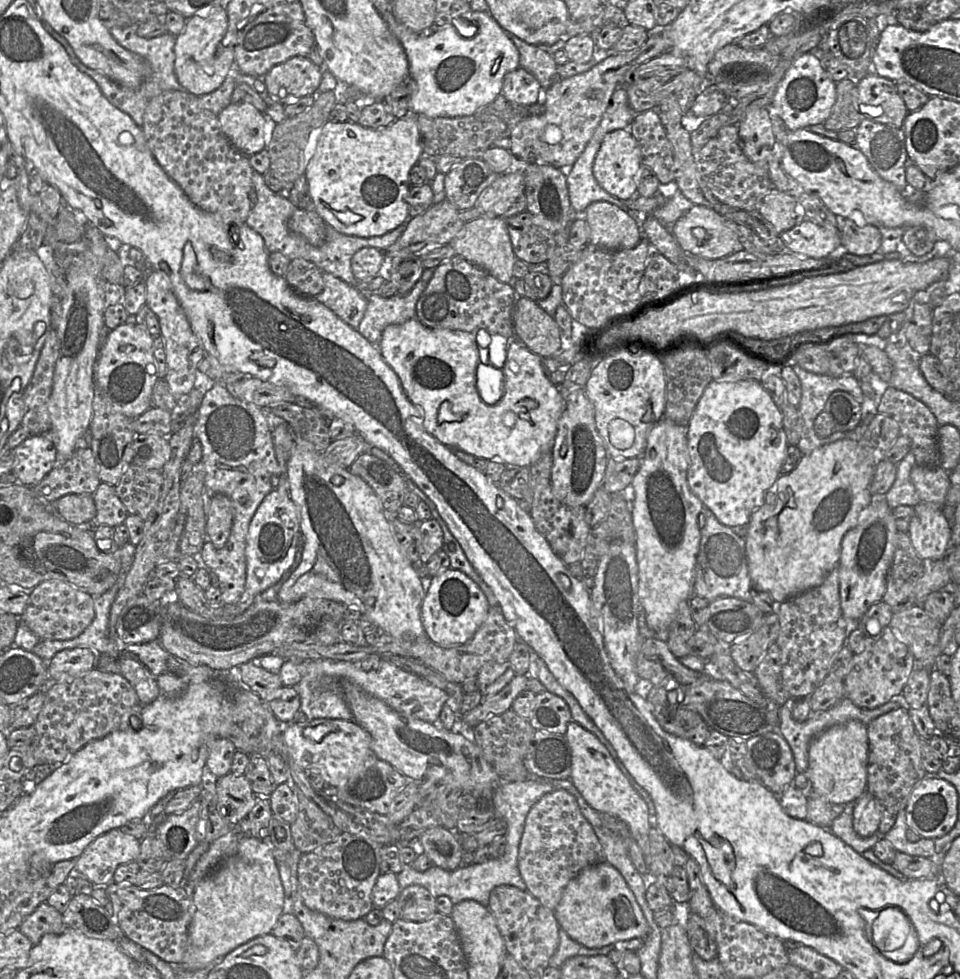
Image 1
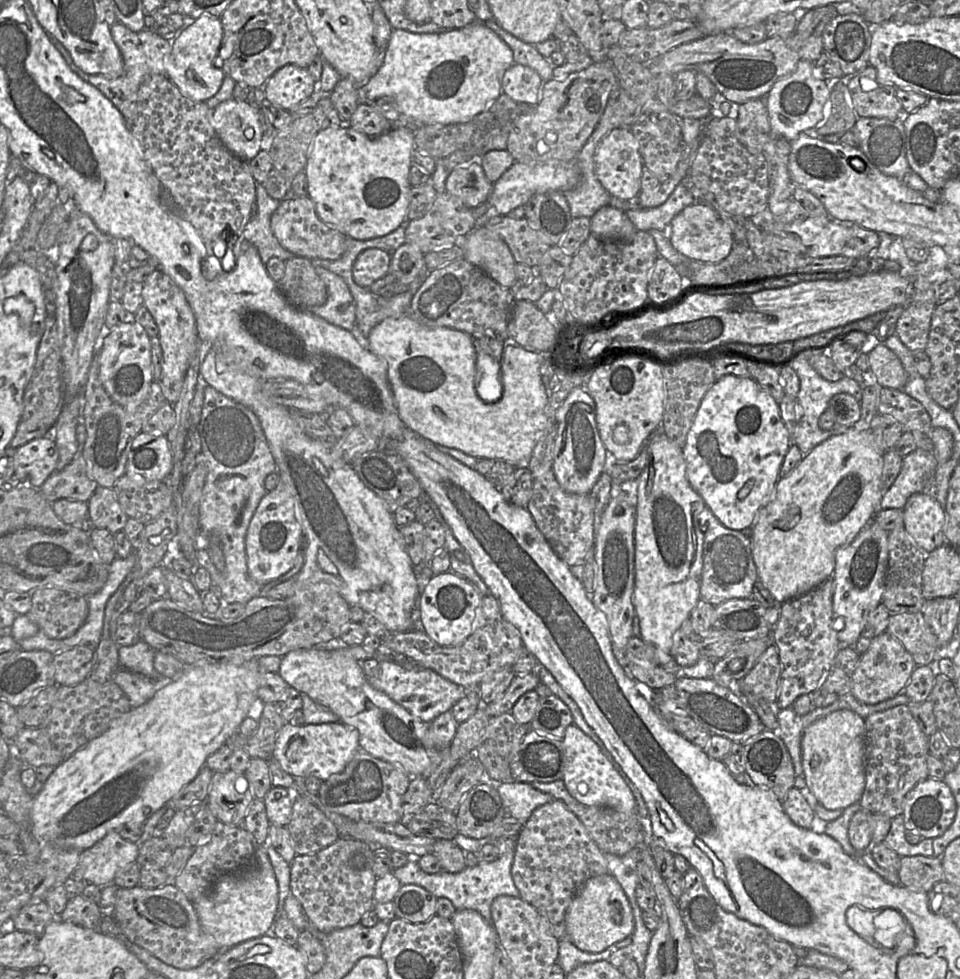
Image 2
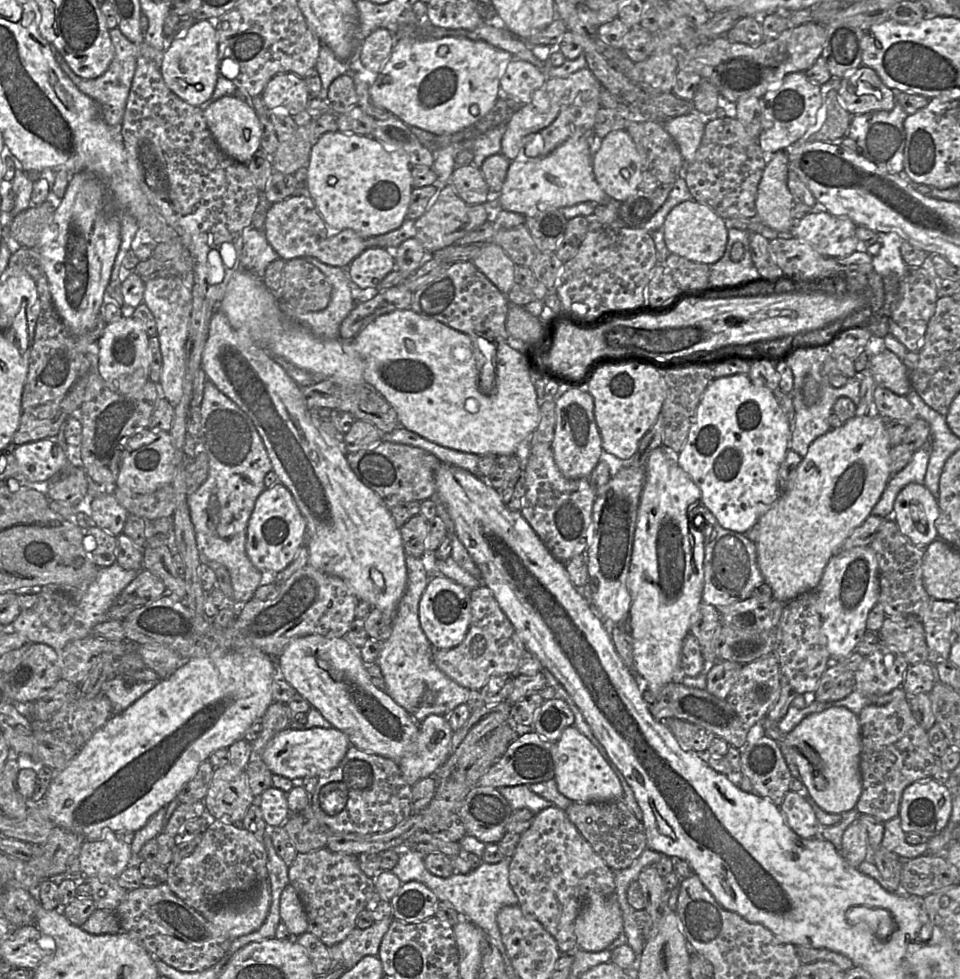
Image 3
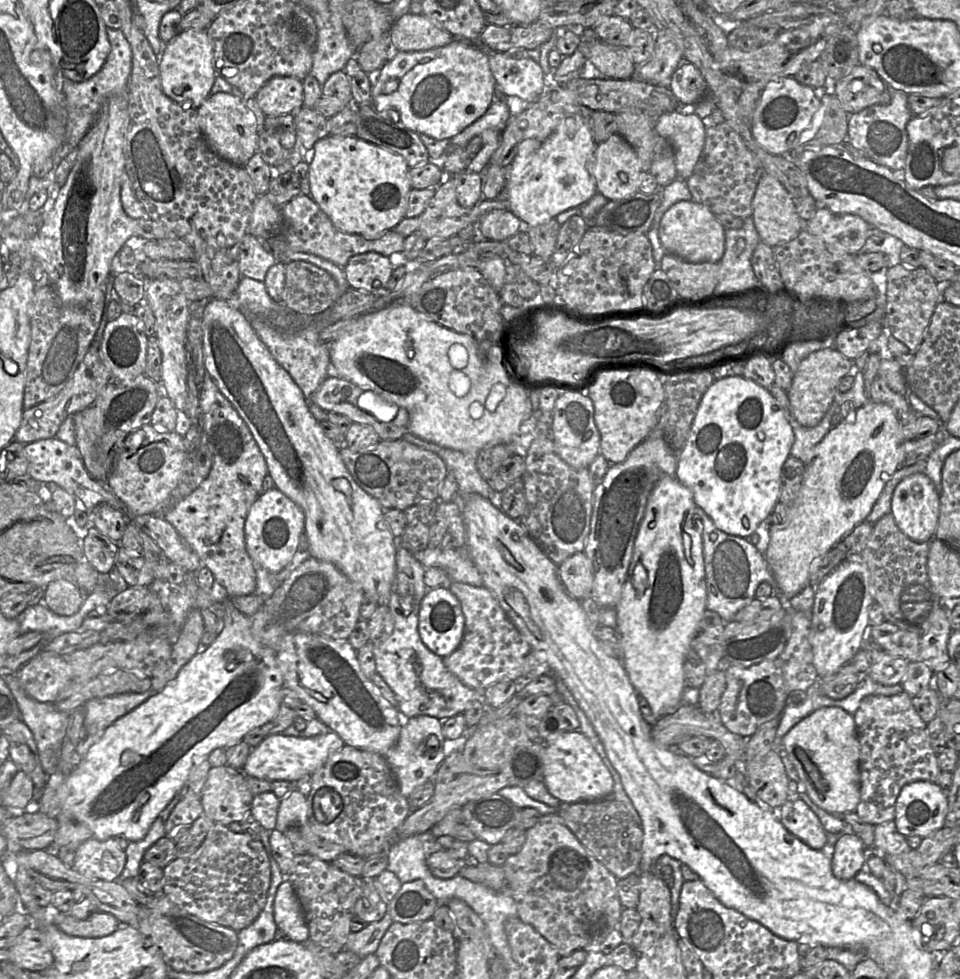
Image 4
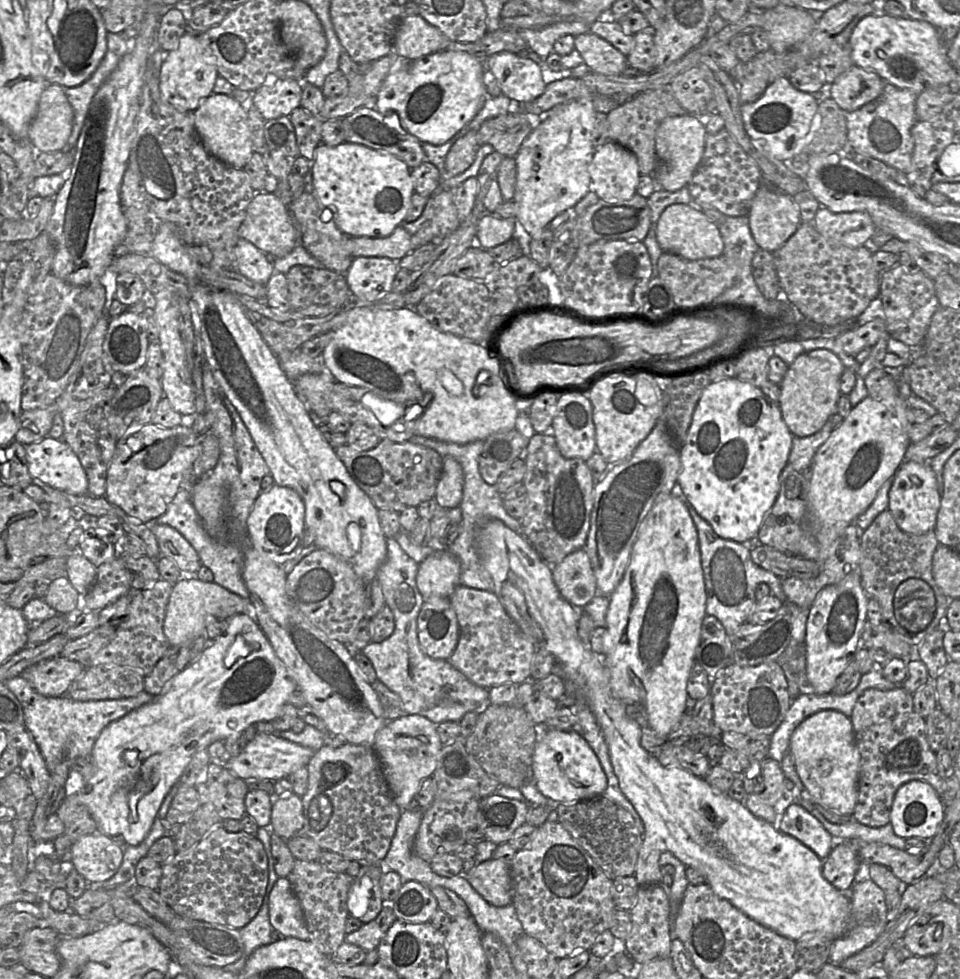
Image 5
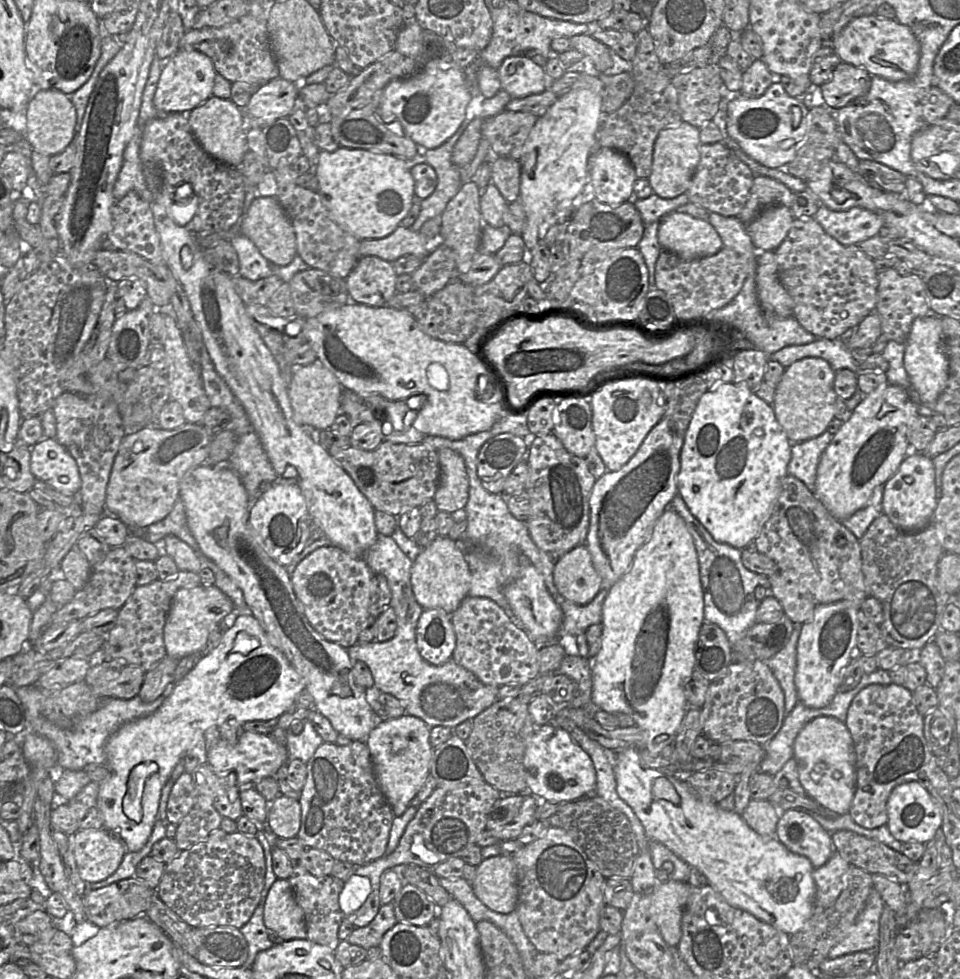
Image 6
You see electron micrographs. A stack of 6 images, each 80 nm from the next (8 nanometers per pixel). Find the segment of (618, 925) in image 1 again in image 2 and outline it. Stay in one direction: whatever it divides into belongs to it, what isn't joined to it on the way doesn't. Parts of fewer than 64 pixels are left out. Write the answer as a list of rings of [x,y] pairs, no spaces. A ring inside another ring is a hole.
[[[611,874],[587,879],[577,891],[565,917],[569,940],[579,949],[587,952],[602,952],[609,946],[632,935],[634,930],[633,910],[619,884]]]

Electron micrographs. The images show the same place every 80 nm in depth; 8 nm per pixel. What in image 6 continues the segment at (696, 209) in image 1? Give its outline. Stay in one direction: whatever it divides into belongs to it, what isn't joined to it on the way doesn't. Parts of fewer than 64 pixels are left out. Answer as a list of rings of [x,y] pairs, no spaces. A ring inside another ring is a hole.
[[[678,211],[660,220],[658,240],[663,250],[686,260],[712,256],[724,247],[708,221]]]

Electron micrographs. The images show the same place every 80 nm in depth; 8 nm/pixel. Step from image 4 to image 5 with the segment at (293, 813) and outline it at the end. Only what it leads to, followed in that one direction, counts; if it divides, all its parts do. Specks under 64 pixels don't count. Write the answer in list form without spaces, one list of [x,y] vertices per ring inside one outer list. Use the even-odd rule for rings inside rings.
[[[295,793],[276,797],[272,803],[269,830],[284,840],[302,833],[304,826],[303,803]]]

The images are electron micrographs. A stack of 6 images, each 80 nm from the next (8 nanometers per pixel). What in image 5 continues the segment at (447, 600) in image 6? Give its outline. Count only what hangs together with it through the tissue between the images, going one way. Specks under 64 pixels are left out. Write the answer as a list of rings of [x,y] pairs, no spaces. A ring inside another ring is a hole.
[[[435,551],[419,563],[416,584],[424,601],[438,597],[450,599],[460,585],[460,574],[460,562],[453,553]]]

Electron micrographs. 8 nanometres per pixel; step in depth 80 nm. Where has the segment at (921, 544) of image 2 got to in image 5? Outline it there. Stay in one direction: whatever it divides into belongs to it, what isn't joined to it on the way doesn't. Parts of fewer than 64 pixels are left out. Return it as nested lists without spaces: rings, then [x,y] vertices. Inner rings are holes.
[[[904,460],[893,477],[888,498],[888,511],[903,532],[921,535],[934,530],[940,508],[940,495],[935,473],[929,463]]]

